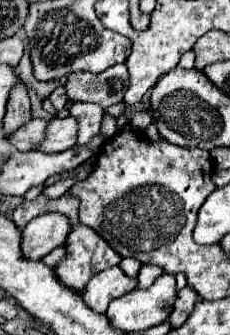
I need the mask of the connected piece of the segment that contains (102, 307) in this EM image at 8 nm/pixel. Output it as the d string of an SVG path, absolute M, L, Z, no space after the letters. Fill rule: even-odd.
M111 266L99 274L95 274L85 288L85 302L95 312L105 312L109 302L137 288L137 278L123 274L119 266Z

